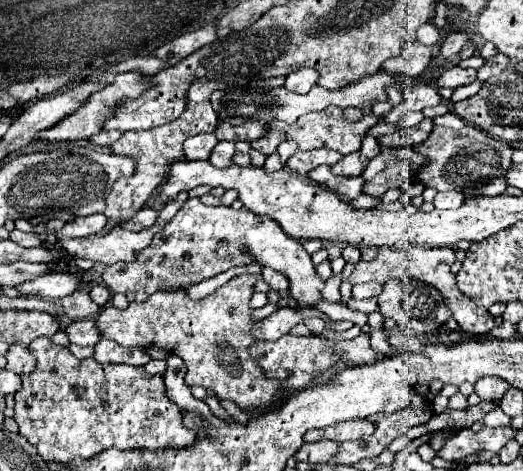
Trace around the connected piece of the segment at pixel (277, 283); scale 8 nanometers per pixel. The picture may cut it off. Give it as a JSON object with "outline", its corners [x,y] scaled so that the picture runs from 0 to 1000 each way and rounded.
{"outline":[[[503,569],[503,594],[522,611],[522,616],[530,616],[530,620],[545,620],[549,616],[549,607],[553,607],[553,594],[537,582],[537,577],[526,577],[526,573],[518,573],[518,569]]]}

